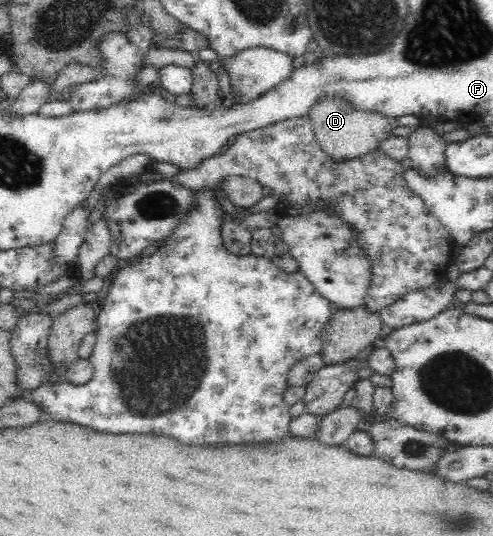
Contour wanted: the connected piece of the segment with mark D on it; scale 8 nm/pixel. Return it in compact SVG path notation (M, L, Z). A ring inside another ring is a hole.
M320 96L310 106L308 116L322 151L338 164L378 149L384 140L390 140L392 130L398 126L396 118L373 113L358 113L347 100L337 96Z

